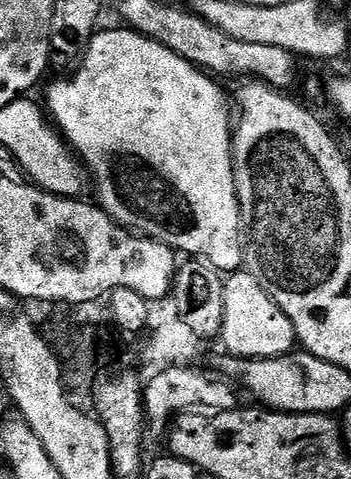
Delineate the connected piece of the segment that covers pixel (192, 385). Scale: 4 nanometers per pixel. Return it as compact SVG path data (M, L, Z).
M188 365L166 369L153 381L149 381L143 388L143 409L145 412L145 427L159 437L166 436L169 424L176 415L182 415L185 411L206 409L208 412L234 411L240 406L240 392L235 392L236 384L232 380L218 374L210 375L202 371L199 365Z

